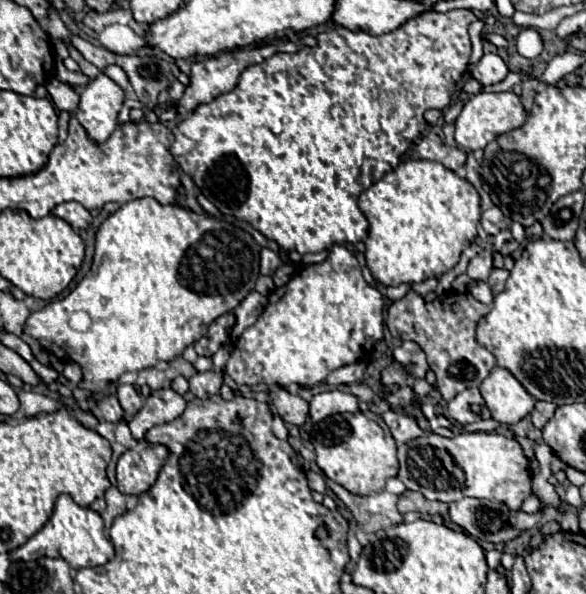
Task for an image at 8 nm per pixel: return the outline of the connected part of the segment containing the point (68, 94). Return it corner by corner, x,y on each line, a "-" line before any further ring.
53,79
53,81
47,83
47,91
49,91
57,109
69,111
69,113
73,113
77,109
79,95
67,83
61,83
59,79

